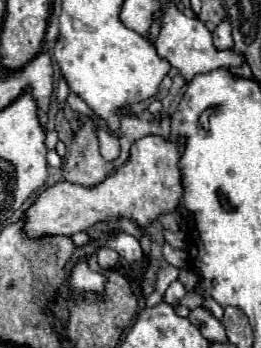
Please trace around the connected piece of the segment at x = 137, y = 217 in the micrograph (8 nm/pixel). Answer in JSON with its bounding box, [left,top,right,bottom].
[24,134,186,238]

